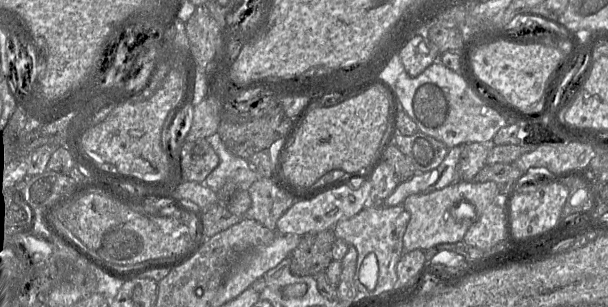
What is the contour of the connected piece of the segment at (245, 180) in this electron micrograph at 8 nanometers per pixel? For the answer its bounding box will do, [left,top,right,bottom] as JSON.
[204,133,260,191]

